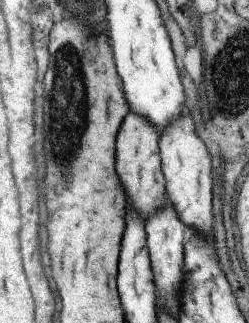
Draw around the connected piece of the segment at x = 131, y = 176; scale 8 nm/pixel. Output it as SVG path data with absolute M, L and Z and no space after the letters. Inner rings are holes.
M128 112L121 121L115 139L114 169L122 187L129 207L132 207L140 219L156 213L167 199L165 181L161 171L158 145L159 132L144 119Z

